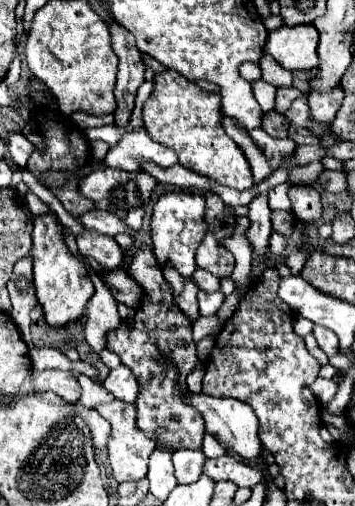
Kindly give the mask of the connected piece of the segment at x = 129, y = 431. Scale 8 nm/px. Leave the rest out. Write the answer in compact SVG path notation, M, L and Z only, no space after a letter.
M113 400L111 404L101 404L97 406L97 412L109 420L113 432L109 438L109 466L113 468L113 476L117 482L127 482L127 480L141 480L147 476L147 460L151 452L155 450L153 438L147 438L141 430L137 430L137 406L127 404L121 400Z

